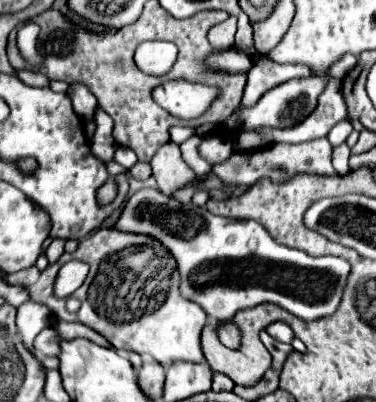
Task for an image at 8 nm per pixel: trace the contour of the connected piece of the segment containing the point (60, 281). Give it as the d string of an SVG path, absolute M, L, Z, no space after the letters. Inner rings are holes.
M71 260L65 266L61 266L55 284L53 284L53 294L57 298L69 298L85 280L89 266L79 260Z

